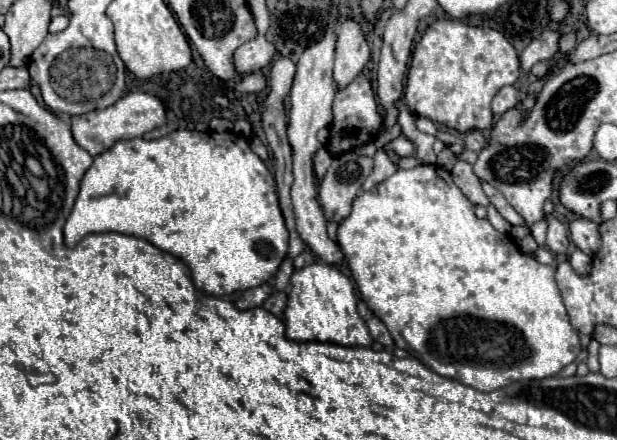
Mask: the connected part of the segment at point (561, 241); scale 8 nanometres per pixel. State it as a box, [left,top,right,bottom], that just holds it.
[544,214,568,254]

